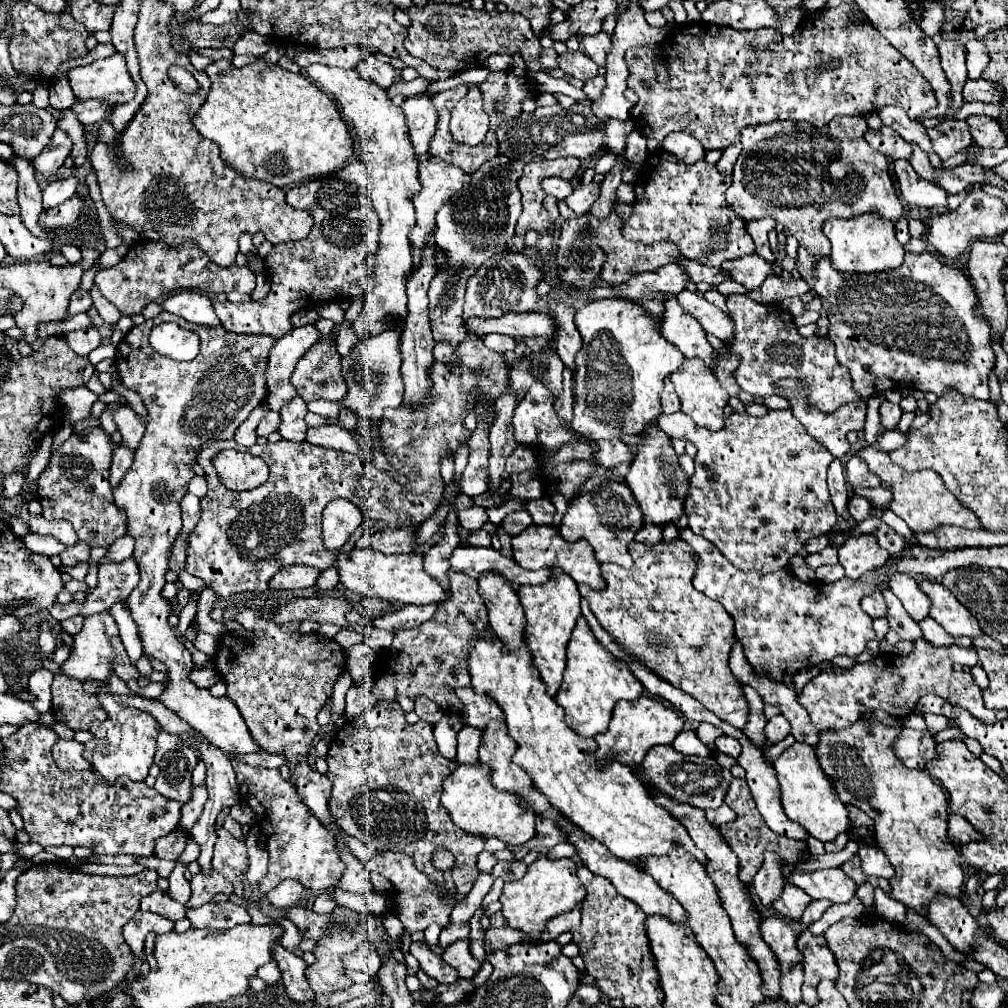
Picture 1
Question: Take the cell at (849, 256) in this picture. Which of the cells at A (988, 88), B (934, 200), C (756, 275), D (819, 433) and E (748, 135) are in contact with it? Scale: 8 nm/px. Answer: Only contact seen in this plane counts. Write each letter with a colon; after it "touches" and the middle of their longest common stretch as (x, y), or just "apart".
A: apart
B: apart
C: apart
D: touches (867, 273)
E: touches (848, 218)

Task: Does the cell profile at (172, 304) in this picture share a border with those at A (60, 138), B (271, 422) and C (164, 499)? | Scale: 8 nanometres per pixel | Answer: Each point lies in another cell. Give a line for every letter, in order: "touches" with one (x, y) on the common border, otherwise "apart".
A: apart
B: apart
C: touches (190, 321)

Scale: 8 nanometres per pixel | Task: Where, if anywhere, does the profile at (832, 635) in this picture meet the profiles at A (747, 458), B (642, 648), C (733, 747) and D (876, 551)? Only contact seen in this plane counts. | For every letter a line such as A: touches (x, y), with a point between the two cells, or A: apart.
A: touches (726, 558)
B: touches (700, 591)
C: apart
D: touches (860, 576)

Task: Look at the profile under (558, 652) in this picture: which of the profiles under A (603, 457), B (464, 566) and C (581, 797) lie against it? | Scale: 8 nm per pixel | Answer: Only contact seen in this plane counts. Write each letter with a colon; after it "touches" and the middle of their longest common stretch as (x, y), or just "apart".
A: apart
B: touches (535, 584)
C: touches (536, 670)

